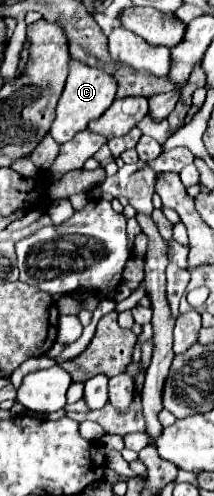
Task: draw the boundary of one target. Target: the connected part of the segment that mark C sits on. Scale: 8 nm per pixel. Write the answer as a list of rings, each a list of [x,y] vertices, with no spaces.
[[[72,59],[70,61],[70,75],[66,79],[64,93],[58,101],[56,119],[52,123],[50,135],[60,145],[70,141],[78,131],[84,131],[92,119],[100,117],[112,105],[114,97],[116,97],[116,79],[112,75],[108,75],[104,69],[94,69],[94,67],[88,67],[88,65]]]

